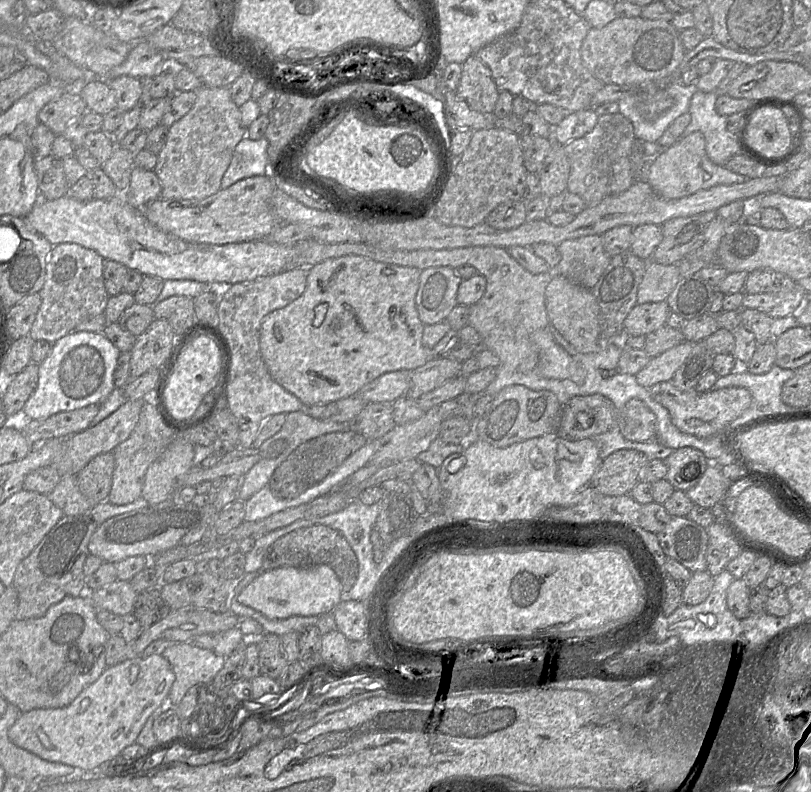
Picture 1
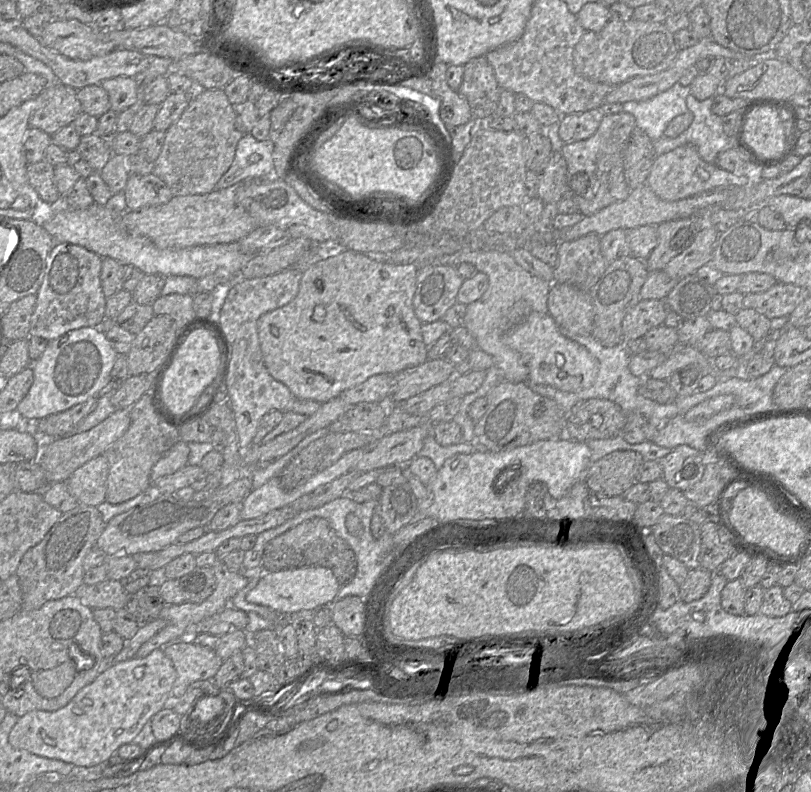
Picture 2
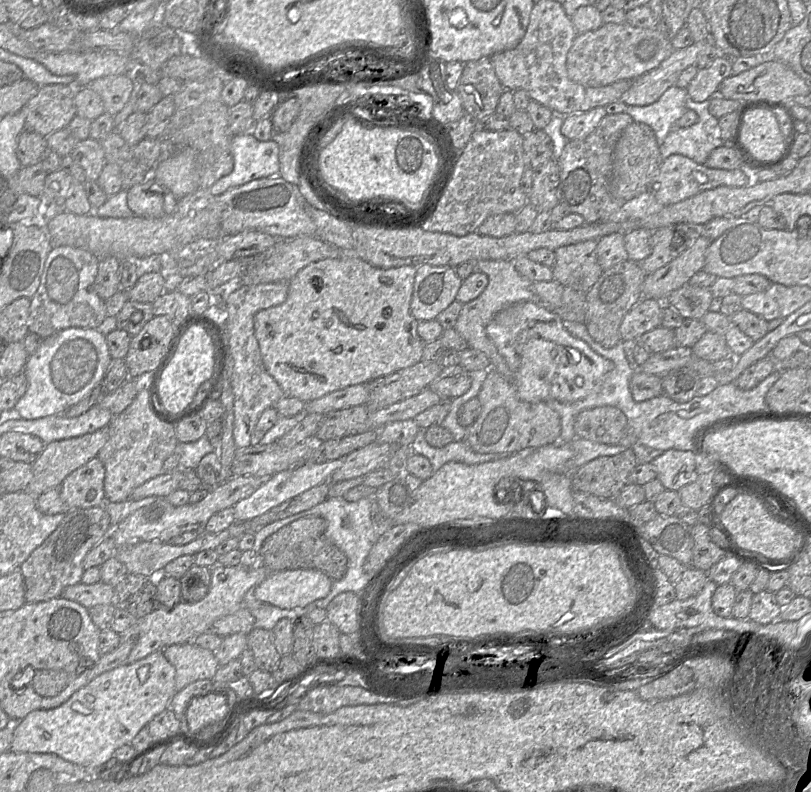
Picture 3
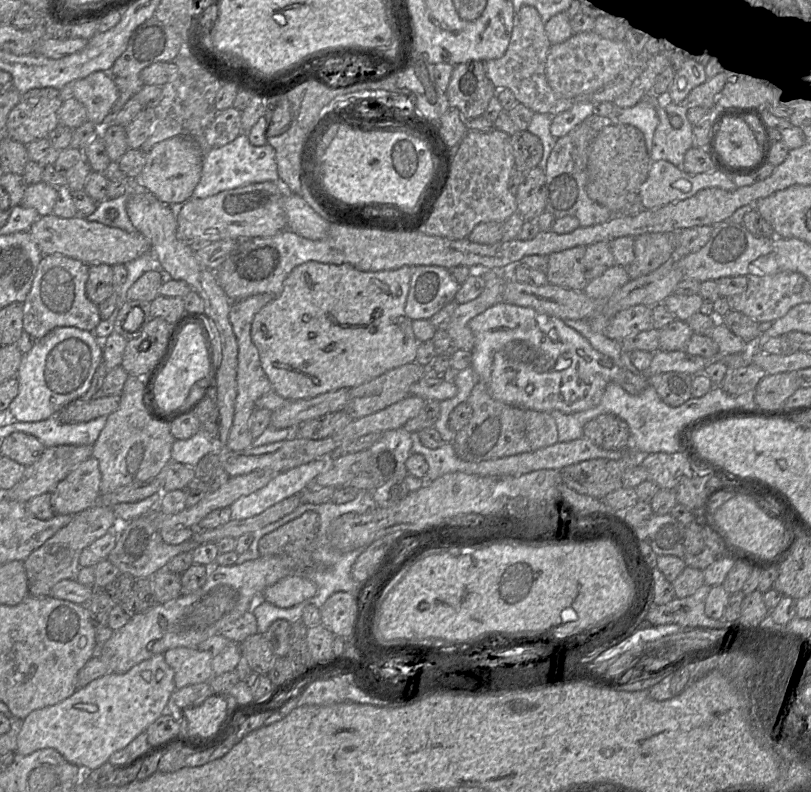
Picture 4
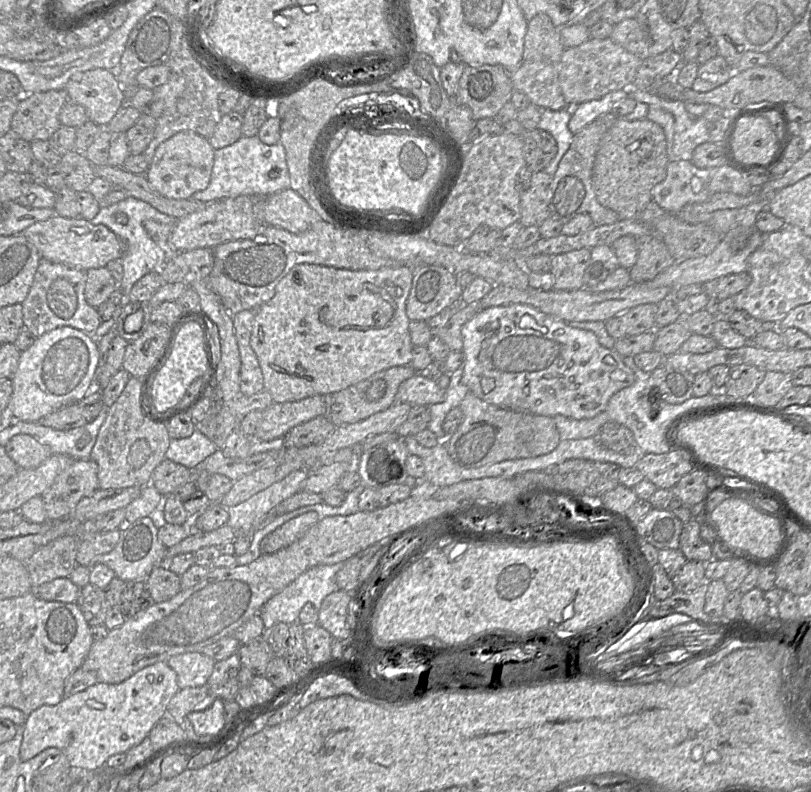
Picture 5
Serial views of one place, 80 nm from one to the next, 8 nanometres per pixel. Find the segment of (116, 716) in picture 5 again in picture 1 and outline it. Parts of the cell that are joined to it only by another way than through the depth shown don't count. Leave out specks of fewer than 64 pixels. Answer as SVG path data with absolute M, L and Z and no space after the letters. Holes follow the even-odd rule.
M162 654L128 658L106 667L100 677L84 688L69 705L62 708L38 708L20 713L7 730L6 739L14 747L46 761L85 770L100 769L117 757L125 747L135 743L147 719L167 705L167 696L174 680L173 670Z

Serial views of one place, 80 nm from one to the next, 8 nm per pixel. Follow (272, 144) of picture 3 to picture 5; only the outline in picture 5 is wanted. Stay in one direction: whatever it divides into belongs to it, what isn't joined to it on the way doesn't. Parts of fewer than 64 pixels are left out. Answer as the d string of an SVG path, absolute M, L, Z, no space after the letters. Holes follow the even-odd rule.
M257 135L241 136L235 143L215 149L210 183L205 190L194 193L191 199L206 203L238 196L261 198L287 188L290 188L290 175L283 145L280 142L267 145ZM273 169L279 172L277 178L270 177Z

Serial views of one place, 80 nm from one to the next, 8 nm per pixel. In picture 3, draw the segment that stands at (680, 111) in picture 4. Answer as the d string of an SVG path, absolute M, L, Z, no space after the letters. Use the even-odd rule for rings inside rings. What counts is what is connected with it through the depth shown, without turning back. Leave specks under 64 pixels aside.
M687 96L685 106L698 116L695 124L681 129L672 129L660 146L662 158L683 155L698 164L704 164L710 153L725 145L718 120L709 112L709 100L695 102Z

